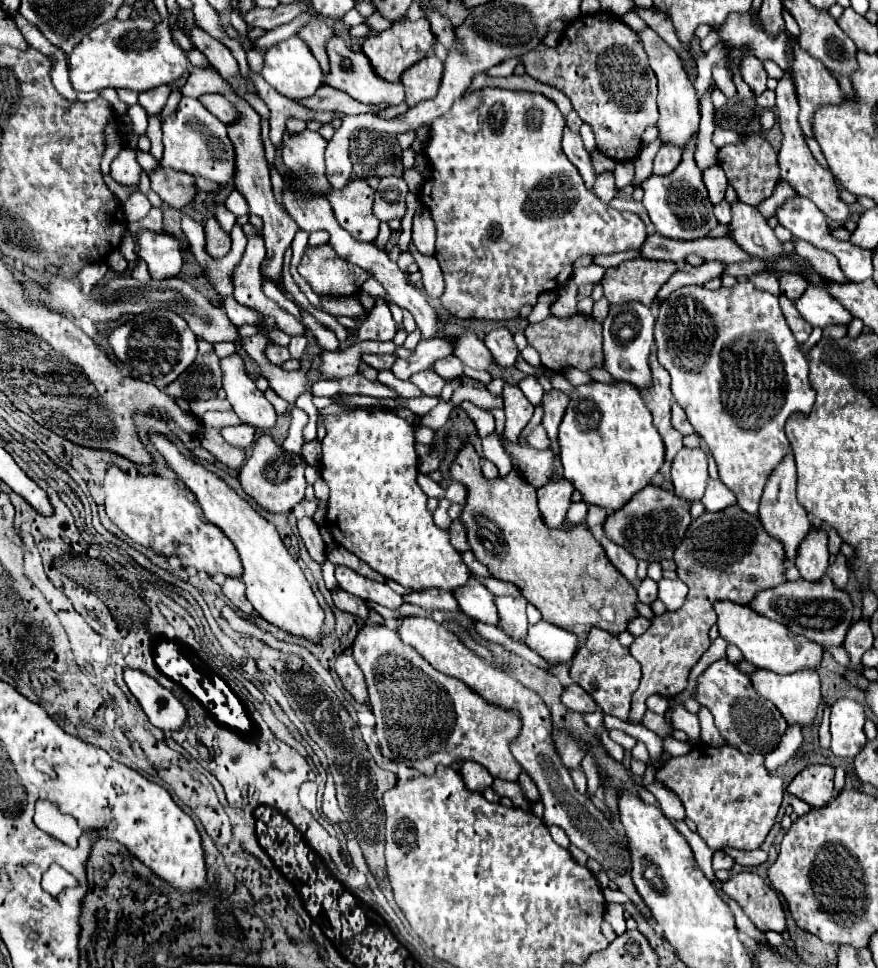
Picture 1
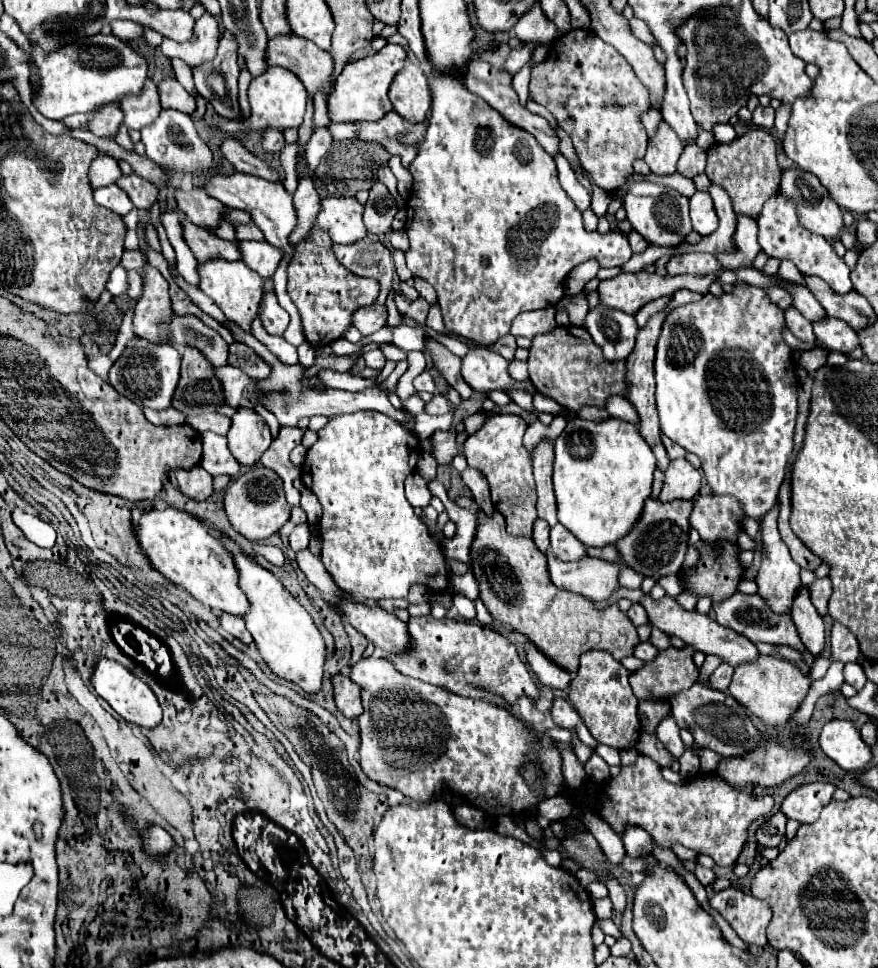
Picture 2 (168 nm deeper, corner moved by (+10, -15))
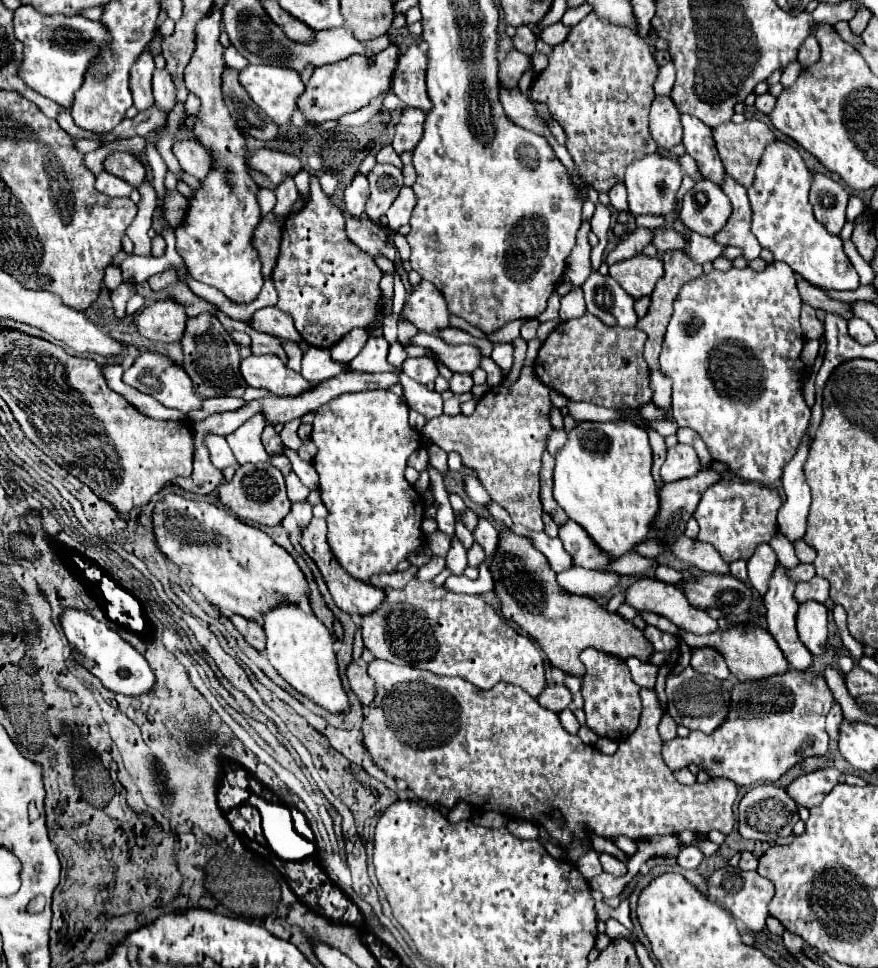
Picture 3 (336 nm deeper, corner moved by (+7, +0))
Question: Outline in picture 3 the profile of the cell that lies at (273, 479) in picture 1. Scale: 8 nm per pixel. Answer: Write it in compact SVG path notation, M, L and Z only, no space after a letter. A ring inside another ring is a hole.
M270 462L264 464L244 464L238 466L232 482L226 482L218 488L220 502L232 510L238 518L254 524L264 524L264 526L276 526L284 520L284 516L290 512L290 498L286 496L286 486L284 486L284 476L278 468L274 468Z

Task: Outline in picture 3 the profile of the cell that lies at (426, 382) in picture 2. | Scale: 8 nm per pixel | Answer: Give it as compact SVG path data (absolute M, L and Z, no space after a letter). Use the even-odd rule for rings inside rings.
M430 356L420 358L406 358L402 364L402 372L420 384L430 384L438 376L436 362Z

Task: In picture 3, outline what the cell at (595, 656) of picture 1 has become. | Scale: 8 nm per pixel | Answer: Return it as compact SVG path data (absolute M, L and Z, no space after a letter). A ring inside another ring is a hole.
M586 648L580 656L586 666L586 674L582 676L582 696L584 696L584 712L586 726L594 730L598 736L612 738L616 742L626 740L640 722L640 686L632 680L626 662L620 662L618 656L608 656L600 650Z

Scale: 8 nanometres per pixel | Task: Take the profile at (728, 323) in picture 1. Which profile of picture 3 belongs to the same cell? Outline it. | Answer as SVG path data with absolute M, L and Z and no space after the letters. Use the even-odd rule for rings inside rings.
M772 262L764 272L754 272L752 268L744 268L744 270L730 268L728 272L712 270L710 274L702 274L702 276L694 278L692 282L684 284L674 300L674 314L670 318L666 338L662 344L662 352L660 352L660 370L664 372L664 378L668 378L672 382L672 418L678 422L678 426L688 426L694 432L698 432L700 438L704 440L704 444L708 446L712 458L716 462L724 462L732 474L736 474L738 478L744 478L748 482L760 482L766 486L778 484L782 478L782 468L792 460L792 456L800 444L800 438L806 432L808 422L810 422L810 408L806 406L806 402L802 398L804 364L800 360L800 352L802 352L804 344L800 344L800 342L804 340L804 336L802 336L802 328L798 322L800 306L802 306L802 300L796 290L794 272L792 272L792 268L788 268L788 264L780 264L780 262Z

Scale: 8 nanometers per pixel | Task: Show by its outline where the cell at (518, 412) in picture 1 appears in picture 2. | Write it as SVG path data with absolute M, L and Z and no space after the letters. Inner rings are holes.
M491 415L485 419L481 429L471 433L463 447L457 447L455 431L435 431L431 435L431 455L439 465L449 465L455 455L465 455L467 465L481 471L491 489L493 507L503 515L507 531L517 537L531 537L533 523L537 519L535 511L535 479L531 465L531 451L523 445L523 433L527 423L519 415Z

